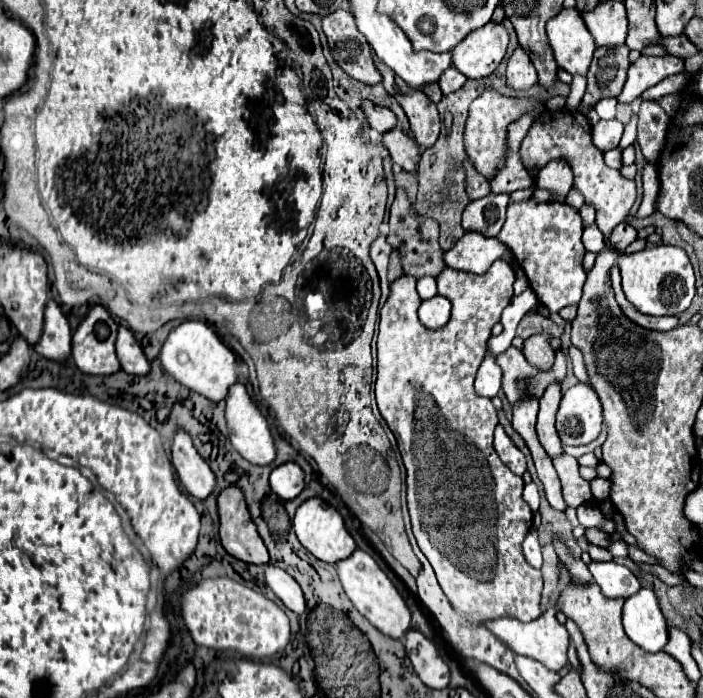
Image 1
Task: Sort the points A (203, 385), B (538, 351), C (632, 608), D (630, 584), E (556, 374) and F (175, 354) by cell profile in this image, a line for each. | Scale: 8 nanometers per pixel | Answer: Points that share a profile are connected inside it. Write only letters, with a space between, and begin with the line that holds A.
A F
B
C
D
E

